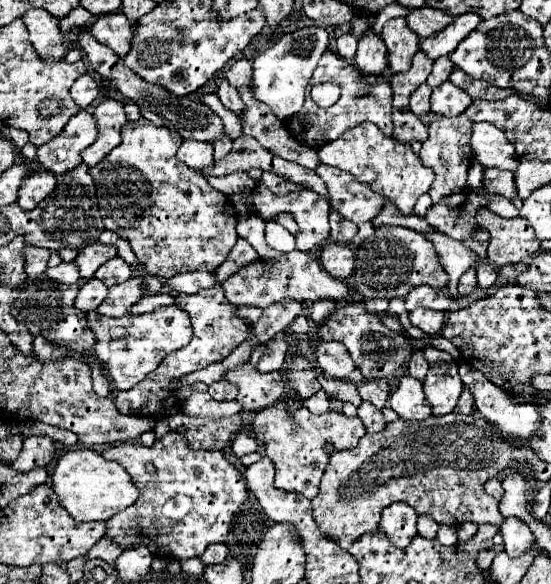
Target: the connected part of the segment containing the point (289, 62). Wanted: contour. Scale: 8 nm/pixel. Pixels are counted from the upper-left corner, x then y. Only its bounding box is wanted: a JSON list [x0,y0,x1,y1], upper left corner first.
[253,27,329,121]

